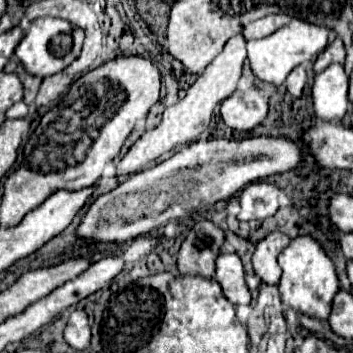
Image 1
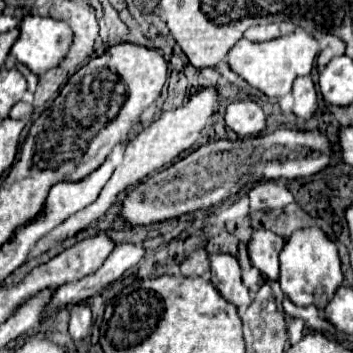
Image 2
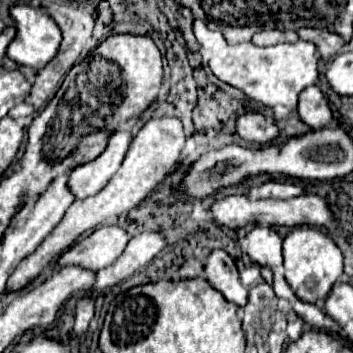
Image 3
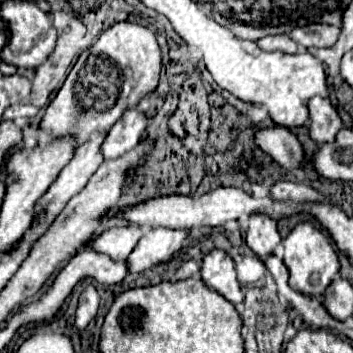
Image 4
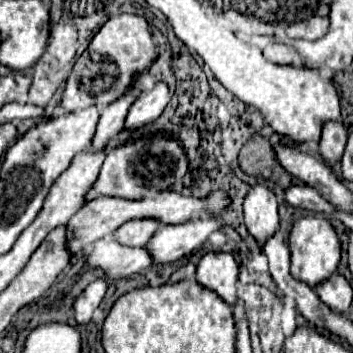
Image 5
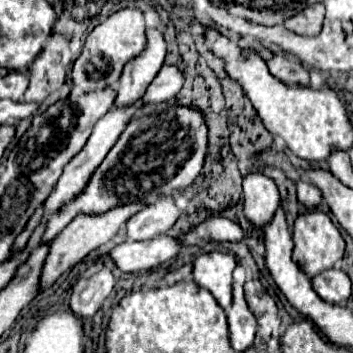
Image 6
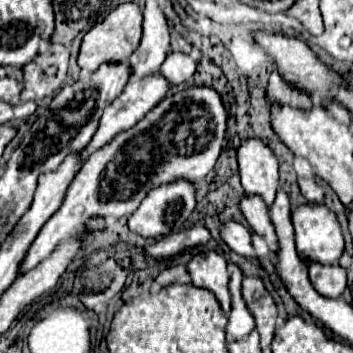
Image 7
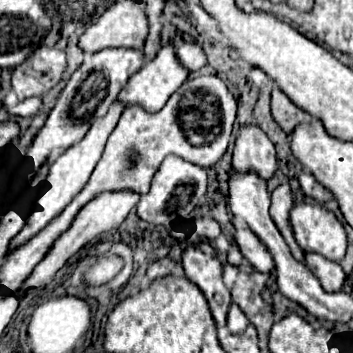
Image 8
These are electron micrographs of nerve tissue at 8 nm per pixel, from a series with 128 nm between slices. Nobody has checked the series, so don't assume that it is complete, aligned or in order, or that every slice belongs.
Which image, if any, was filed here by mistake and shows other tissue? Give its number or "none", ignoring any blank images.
none

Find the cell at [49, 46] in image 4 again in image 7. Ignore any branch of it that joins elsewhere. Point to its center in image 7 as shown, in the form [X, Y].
[13, 19]

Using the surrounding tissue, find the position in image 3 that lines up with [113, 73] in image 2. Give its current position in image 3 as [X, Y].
[113, 73]

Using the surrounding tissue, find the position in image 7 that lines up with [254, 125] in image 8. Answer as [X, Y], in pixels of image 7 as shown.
[254, 124]

